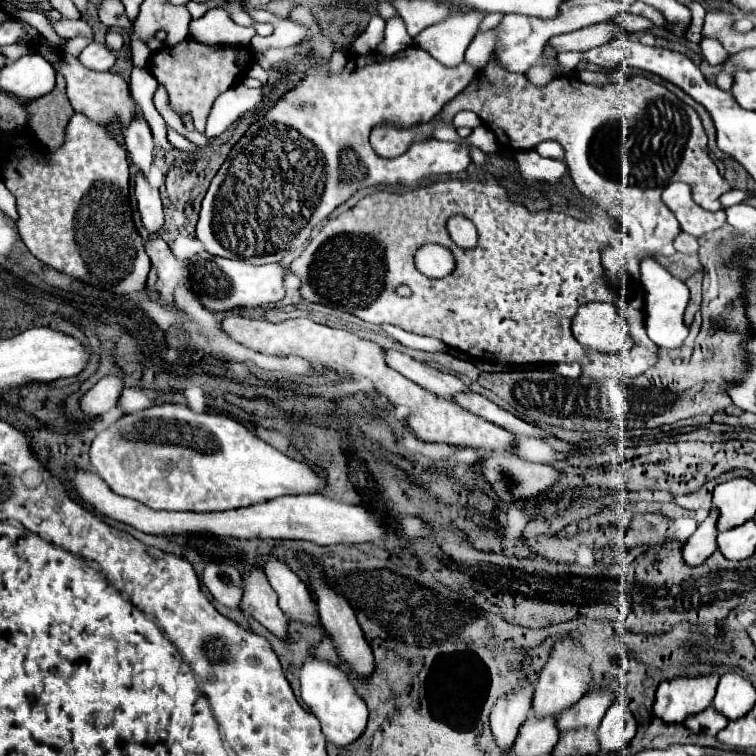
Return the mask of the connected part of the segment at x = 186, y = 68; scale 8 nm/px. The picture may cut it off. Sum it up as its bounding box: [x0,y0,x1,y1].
[151,39,249,131]

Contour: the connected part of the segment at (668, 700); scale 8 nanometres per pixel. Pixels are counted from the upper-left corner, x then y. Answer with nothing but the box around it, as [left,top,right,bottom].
[653,671,719,723]

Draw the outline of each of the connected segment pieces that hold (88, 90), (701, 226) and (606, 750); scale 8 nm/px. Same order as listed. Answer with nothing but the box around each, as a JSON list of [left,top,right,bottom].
[[44,52,137,127],[662,183,725,237],[597,701,637,755]]

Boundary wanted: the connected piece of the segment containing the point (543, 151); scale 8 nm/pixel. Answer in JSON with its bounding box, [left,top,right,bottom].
[536,141,564,160]

